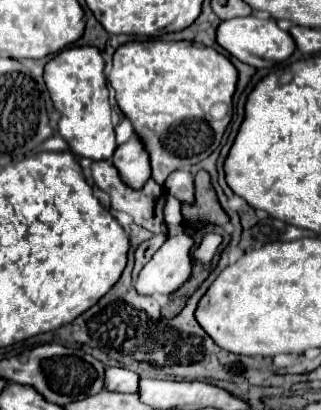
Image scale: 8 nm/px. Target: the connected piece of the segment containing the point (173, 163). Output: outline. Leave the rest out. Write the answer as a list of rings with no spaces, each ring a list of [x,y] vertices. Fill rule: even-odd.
[[[146,39],[146,41],[130,41],[120,45],[114,51],[112,71],[108,75],[110,85],[116,89],[116,101],[120,111],[130,119],[134,131],[140,135],[152,163],[152,179],[158,185],[164,185],[166,177],[176,169],[190,169],[192,165],[206,159],[220,143],[226,125],[230,123],[230,107],[232,95],[236,91],[238,73],[234,65],[212,47],[192,43],[192,41],[162,41],[162,39]],[[224,103],[228,105],[228,115],[222,119],[214,119],[210,115],[212,105]]]

